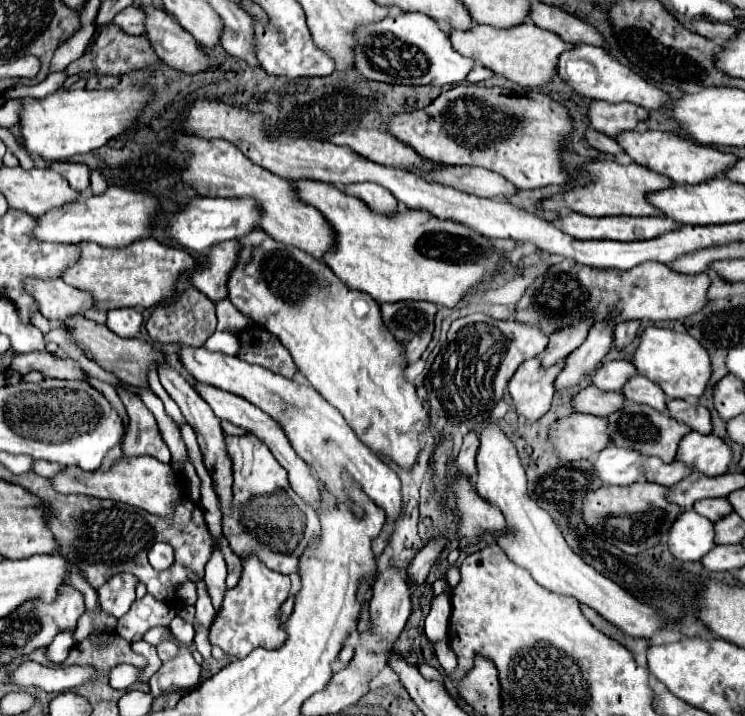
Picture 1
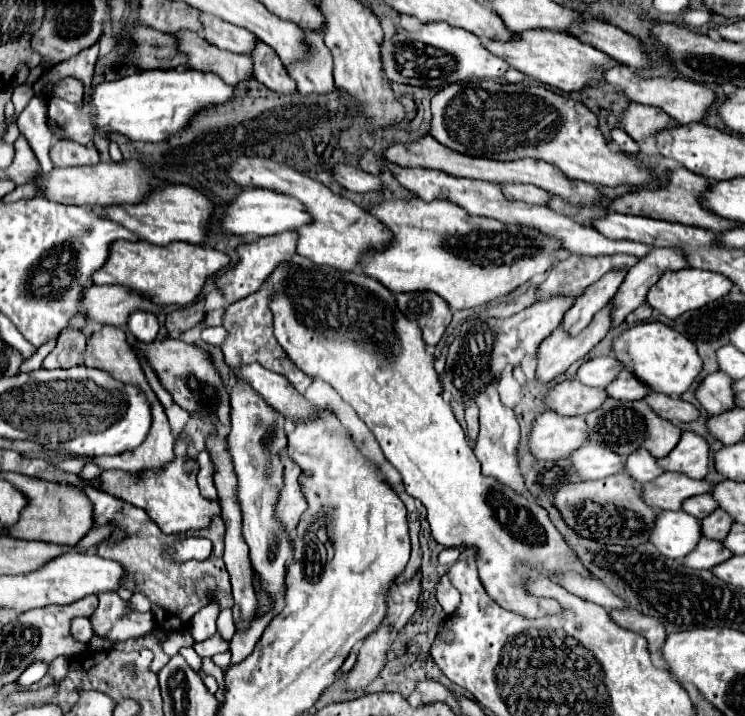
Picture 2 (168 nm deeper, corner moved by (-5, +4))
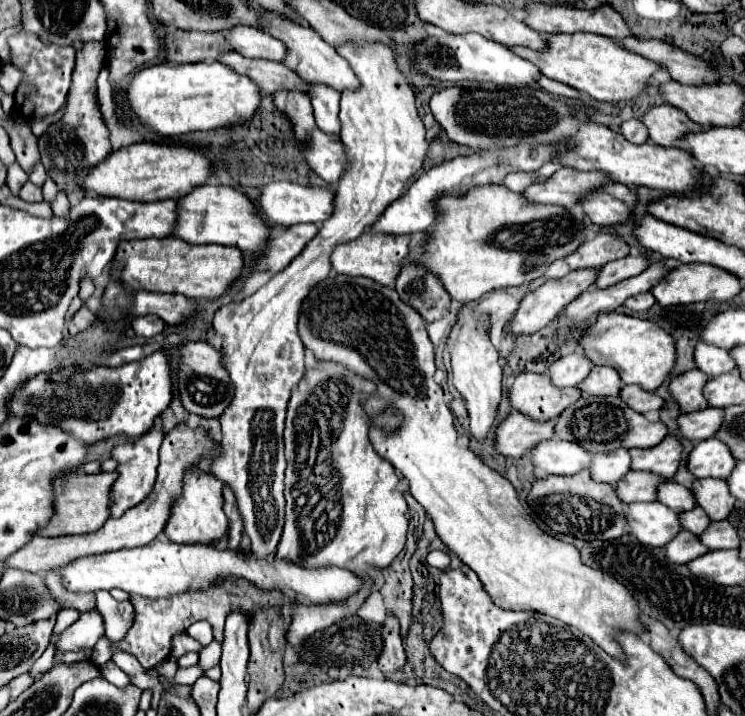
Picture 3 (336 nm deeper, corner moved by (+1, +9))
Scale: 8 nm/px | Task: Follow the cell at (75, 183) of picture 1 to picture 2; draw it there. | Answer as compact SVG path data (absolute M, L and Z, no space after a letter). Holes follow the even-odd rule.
M62 138L56 140L50 148L50 158L54 166L66 168L66 166L88 166L88 164L98 164L100 162L100 152L96 146L84 146L74 140Z

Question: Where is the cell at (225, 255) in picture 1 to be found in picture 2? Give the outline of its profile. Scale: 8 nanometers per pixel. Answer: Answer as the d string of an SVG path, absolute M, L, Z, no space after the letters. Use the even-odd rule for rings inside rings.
M282 232L282 234L274 234L274 236L266 236L266 238L258 238L258 242L252 244L244 244L238 248L240 254L240 262L226 270L218 280L216 286L220 288L220 292L230 300L242 300L250 294L254 294L264 282L266 278L284 262L288 262L294 254L296 254L296 242L298 242L298 234L296 232Z

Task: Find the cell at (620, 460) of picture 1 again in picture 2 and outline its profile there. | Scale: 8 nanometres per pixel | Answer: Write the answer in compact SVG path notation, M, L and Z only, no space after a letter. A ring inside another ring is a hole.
M586 442L586 446L574 450L568 460L582 480L598 480L610 474L624 472L622 456L614 454L612 450L606 450L606 446L598 446L592 442Z

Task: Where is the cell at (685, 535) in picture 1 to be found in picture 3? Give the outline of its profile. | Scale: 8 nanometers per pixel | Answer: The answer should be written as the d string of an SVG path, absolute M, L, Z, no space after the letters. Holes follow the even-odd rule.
M630 503L628 505L628 525L642 545L664 547L676 533L680 533L678 513L662 505L652 503Z

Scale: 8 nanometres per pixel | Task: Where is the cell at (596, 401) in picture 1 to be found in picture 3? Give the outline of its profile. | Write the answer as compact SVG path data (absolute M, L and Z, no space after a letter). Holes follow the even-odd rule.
M520 373L510 389L512 407L536 421L560 417L560 413L580 397L578 387L560 389L548 381L548 375L540 373Z

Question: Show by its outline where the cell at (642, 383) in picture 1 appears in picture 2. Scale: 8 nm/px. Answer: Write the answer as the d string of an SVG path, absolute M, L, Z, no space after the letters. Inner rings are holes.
M622 370L606 386L606 394L610 398L618 398L618 400L642 400L648 392L650 392L648 386L638 382L638 378L634 378L634 374L630 374L628 370Z

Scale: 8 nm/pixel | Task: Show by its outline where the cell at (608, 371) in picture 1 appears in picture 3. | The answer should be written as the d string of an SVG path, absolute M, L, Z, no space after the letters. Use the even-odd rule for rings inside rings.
M572 353L572 355L560 357L558 361L554 361L548 375L554 385L570 387L570 385L580 385L580 381L588 377L592 367L594 367L592 361L588 361L584 353Z

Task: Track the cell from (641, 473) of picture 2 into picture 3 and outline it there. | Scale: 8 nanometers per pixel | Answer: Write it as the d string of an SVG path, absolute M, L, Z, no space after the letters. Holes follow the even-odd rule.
M616 449L612 453L596 453L592 459L592 479L604 483L616 483L630 471L630 451Z

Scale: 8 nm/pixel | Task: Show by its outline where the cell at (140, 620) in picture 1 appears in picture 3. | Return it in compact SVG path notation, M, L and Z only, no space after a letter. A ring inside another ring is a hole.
M108 591L96 593L96 609L104 617L106 637L108 639L122 639L126 631L132 627L134 609L130 601L116 601Z

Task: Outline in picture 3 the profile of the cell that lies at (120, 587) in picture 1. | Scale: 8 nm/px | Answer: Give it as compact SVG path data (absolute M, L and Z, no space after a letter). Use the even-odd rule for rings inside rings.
M96 609L86 611L80 619L70 625L56 643L56 653L64 651L86 651L96 645L96 641L104 635L104 619Z

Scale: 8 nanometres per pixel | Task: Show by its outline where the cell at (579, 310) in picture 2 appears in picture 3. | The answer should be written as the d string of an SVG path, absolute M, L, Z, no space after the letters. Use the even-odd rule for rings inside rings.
M628 255L624 259L610 261L608 265L600 267L598 277L596 277L592 287L594 289L598 289L598 287L608 289L610 285L616 285L622 279L628 279L628 277L634 277L634 275L642 273L646 267L648 267L648 261L644 261L642 255Z

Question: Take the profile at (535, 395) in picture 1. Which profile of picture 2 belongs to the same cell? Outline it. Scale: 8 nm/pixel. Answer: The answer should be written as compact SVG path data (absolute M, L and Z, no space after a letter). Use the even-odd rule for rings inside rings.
M612 300L602 308L594 320L576 336L570 336L562 326L558 326L538 348L538 368L536 376L542 382L554 380L560 372L582 356L586 356L610 330L612 322Z

